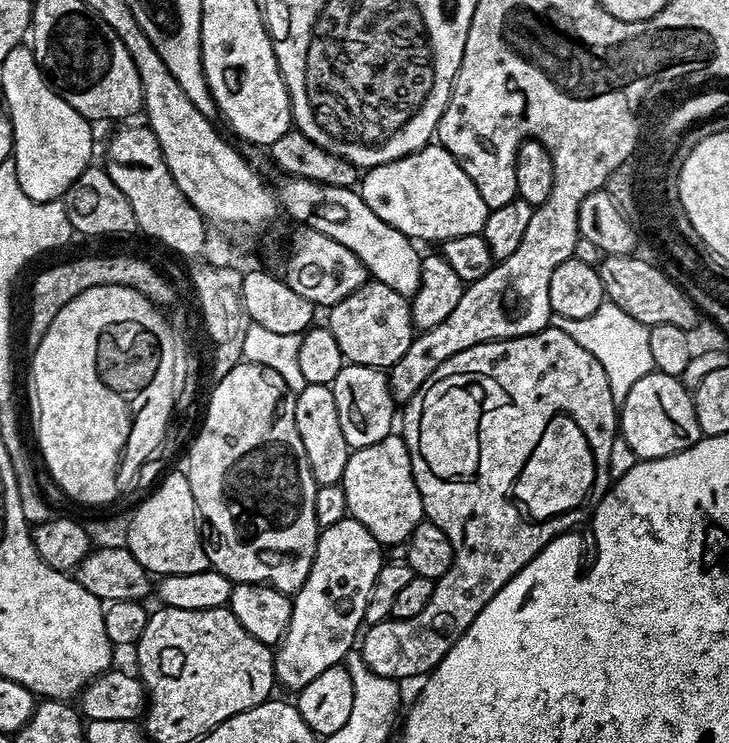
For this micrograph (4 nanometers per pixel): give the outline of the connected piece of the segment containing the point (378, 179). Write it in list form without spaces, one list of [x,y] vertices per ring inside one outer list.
[[[429,146],[420,148],[412,156],[398,158],[395,164],[379,164],[371,170],[363,173],[358,184],[360,197],[390,226],[402,230],[413,242],[420,240],[453,240],[466,234],[474,234],[484,227],[484,217],[486,209],[482,198],[476,194],[474,182],[468,180],[466,170],[453,161],[443,148],[439,146]]]

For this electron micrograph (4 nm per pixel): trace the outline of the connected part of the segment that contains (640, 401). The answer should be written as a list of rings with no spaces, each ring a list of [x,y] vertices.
[[[653,370],[646,378],[638,378],[619,405],[618,436],[634,450],[637,461],[666,458],[693,448],[702,439],[693,393],[685,388],[683,379],[670,374]]]

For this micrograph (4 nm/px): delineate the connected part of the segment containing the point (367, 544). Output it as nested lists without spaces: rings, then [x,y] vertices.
[[[345,518],[320,528],[310,574],[292,596],[290,626],[274,652],[276,679],[281,685],[293,690],[310,686],[322,670],[337,667],[353,651],[362,632],[374,578],[386,562],[385,553],[380,552],[382,545],[362,522]]]

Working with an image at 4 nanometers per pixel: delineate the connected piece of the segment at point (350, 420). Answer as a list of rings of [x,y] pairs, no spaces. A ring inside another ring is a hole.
[[[345,363],[330,387],[334,406],[338,406],[338,423],[342,426],[349,449],[374,446],[374,442],[382,442],[382,438],[393,435],[392,419],[395,416],[397,419],[398,408],[392,399],[387,375],[381,369]]]

